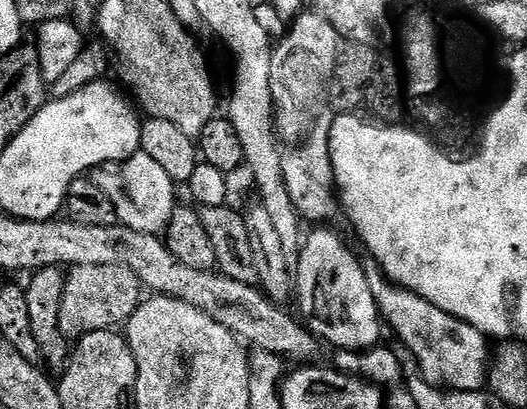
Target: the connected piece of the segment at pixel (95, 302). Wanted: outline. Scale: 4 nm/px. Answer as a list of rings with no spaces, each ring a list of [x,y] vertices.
[[[72,266],[66,280],[61,304],[61,332],[69,340],[81,339],[87,332],[112,329],[111,318],[116,318],[119,324],[126,323],[145,294],[138,276],[124,266]]]

